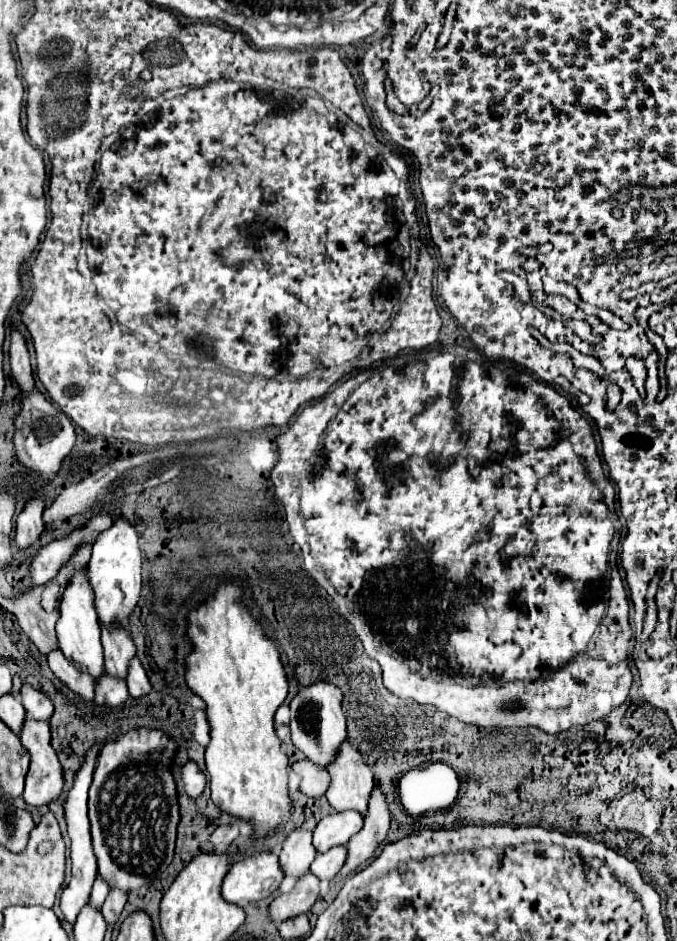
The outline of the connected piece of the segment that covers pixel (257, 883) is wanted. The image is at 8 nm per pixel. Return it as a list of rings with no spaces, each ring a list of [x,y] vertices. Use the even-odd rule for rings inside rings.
[[[274,854],[248,856],[234,862],[222,880],[220,894],[226,902],[244,906],[248,902],[258,902],[268,898],[280,884],[282,870]]]

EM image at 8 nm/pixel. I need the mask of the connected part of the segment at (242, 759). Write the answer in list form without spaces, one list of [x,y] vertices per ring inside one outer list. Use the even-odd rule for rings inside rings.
[[[222,584],[208,604],[190,612],[188,636],[194,650],[186,656],[186,682],[208,706],[210,744],[206,748],[206,768],[210,774],[212,802],[232,818],[250,822],[254,828],[252,838],[266,838],[294,812],[288,794],[288,756],[282,752],[280,740],[274,734],[274,712],[288,694],[288,682],[278,644],[264,634],[262,624],[240,604],[240,594],[242,590],[238,584]]]

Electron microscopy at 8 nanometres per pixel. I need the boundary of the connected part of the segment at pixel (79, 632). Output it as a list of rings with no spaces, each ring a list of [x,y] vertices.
[[[76,572],[72,578],[70,586],[62,594],[60,602],[60,620],[56,624],[56,634],[58,634],[58,644],[64,656],[76,664],[80,670],[90,674],[94,682],[100,680],[104,674],[104,652],[102,652],[102,642],[100,642],[100,622],[94,610],[94,594],[90,594],[90,582],[84,572]]]

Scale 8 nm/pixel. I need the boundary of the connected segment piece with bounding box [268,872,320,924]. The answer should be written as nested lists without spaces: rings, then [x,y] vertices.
[[[310,872],[306,876],[302,876],[296,886],[292,888],[292,892],[278,896],[270,906],[268,906],[268,916],[272,922],[282,924],[290,918],[296,918],[300,914],[306,914],[314,902],[320,896],[320,880],[314,878]]]

